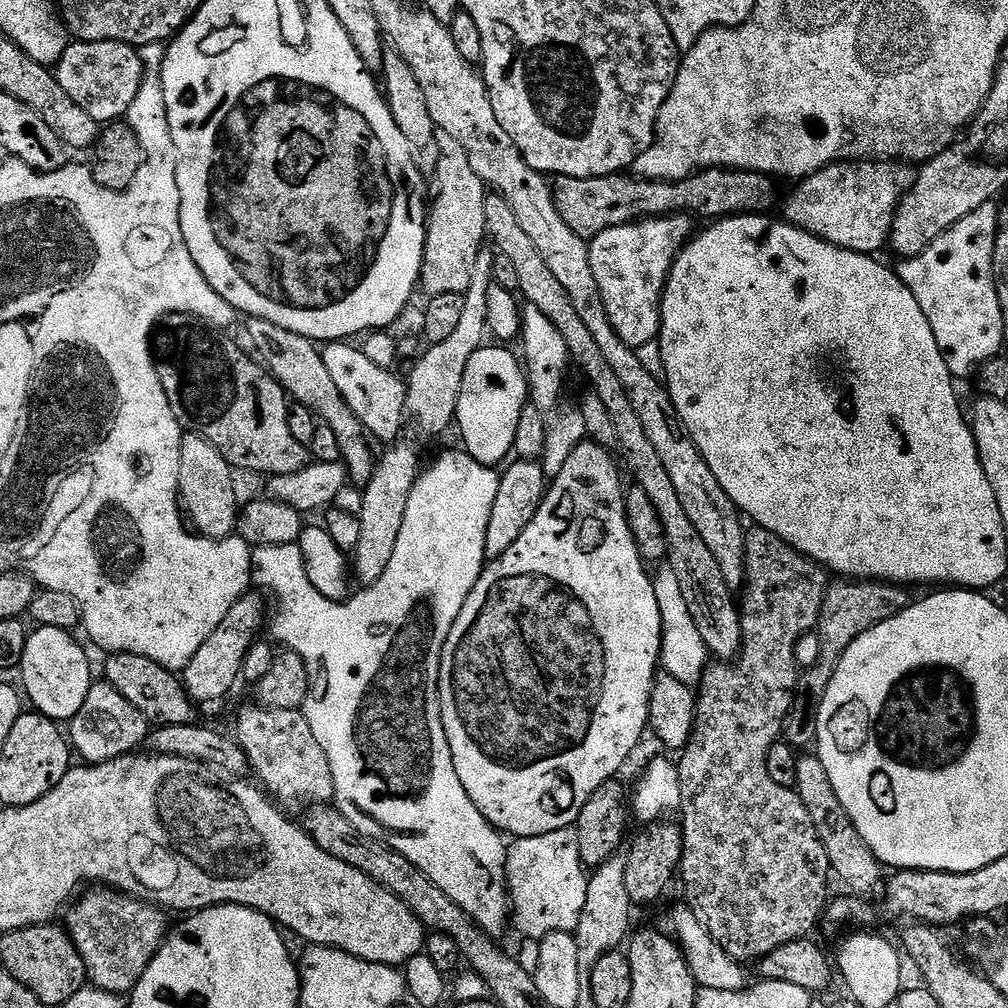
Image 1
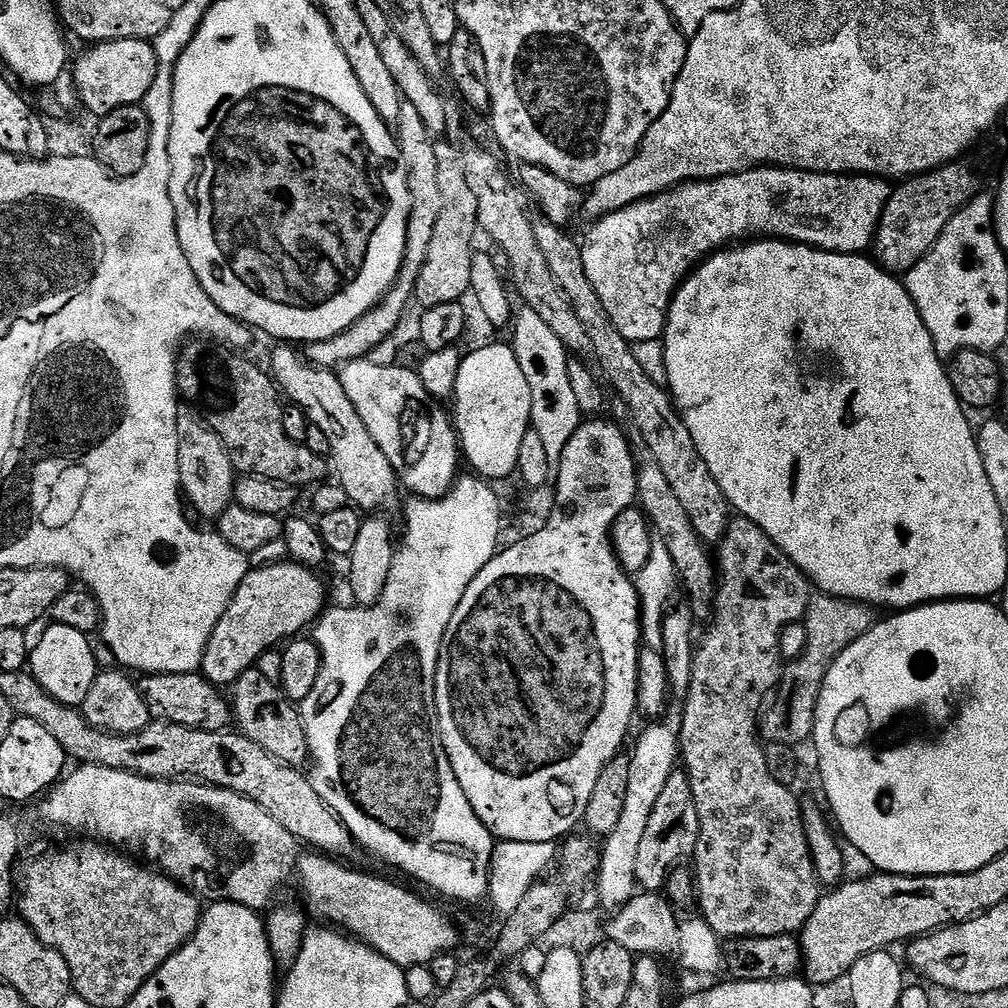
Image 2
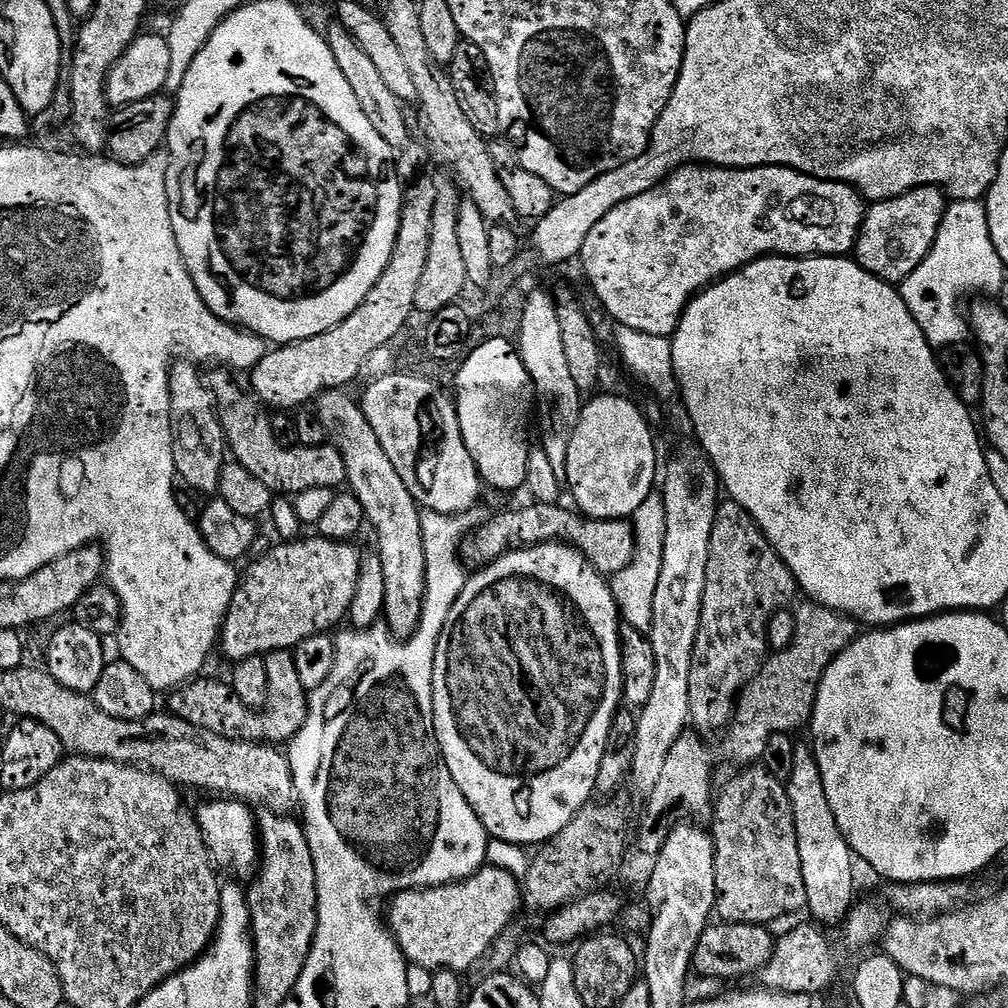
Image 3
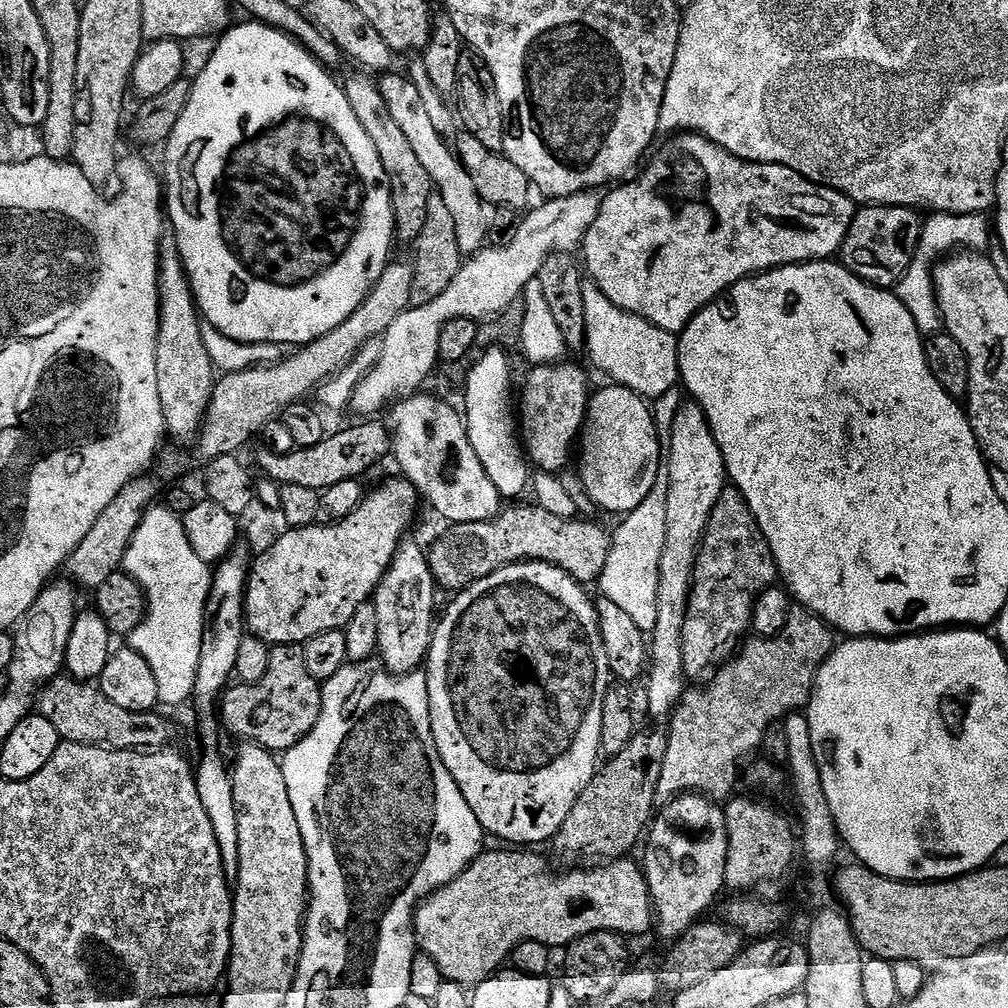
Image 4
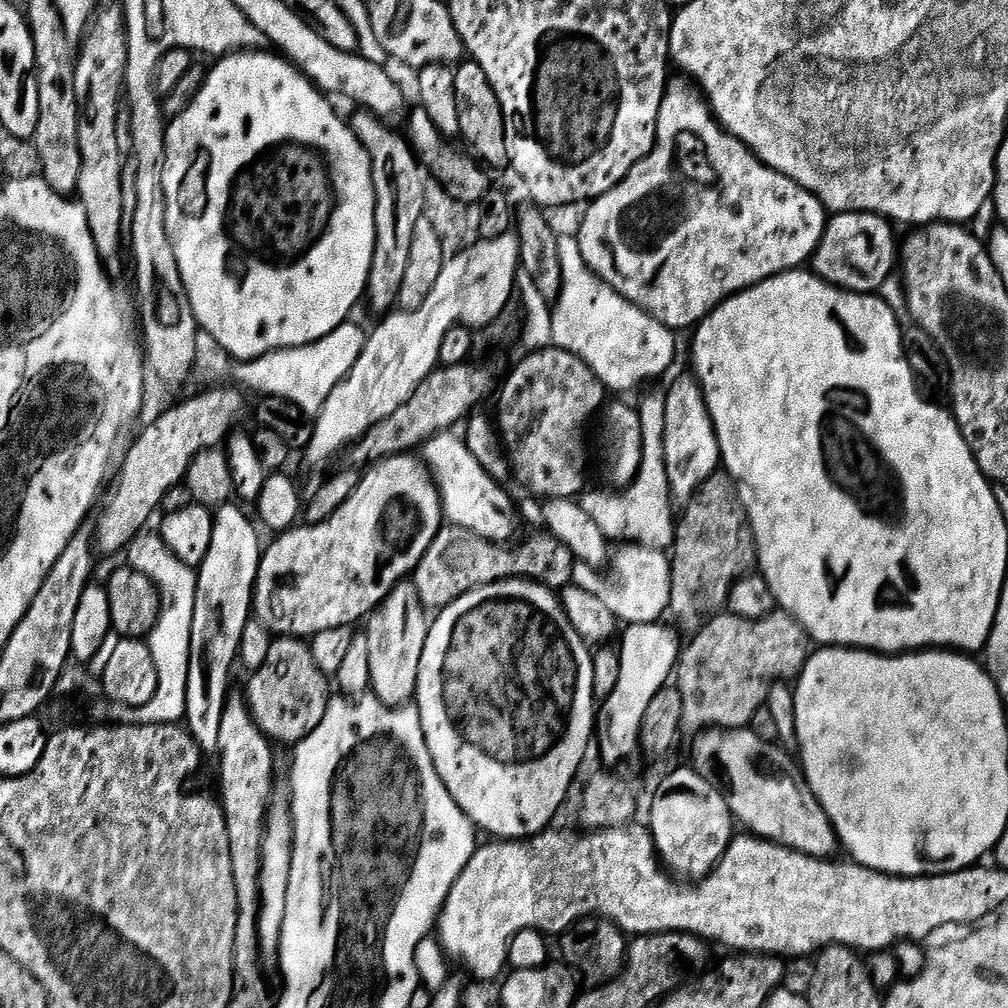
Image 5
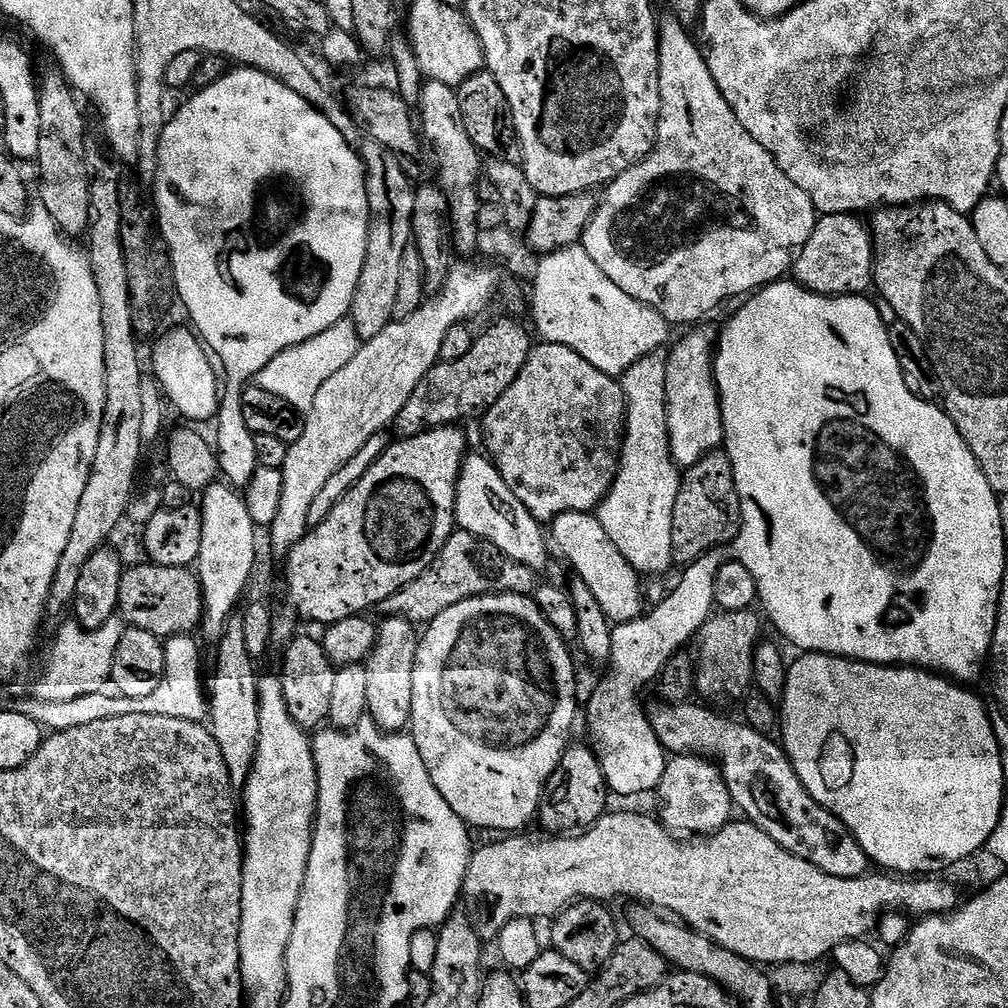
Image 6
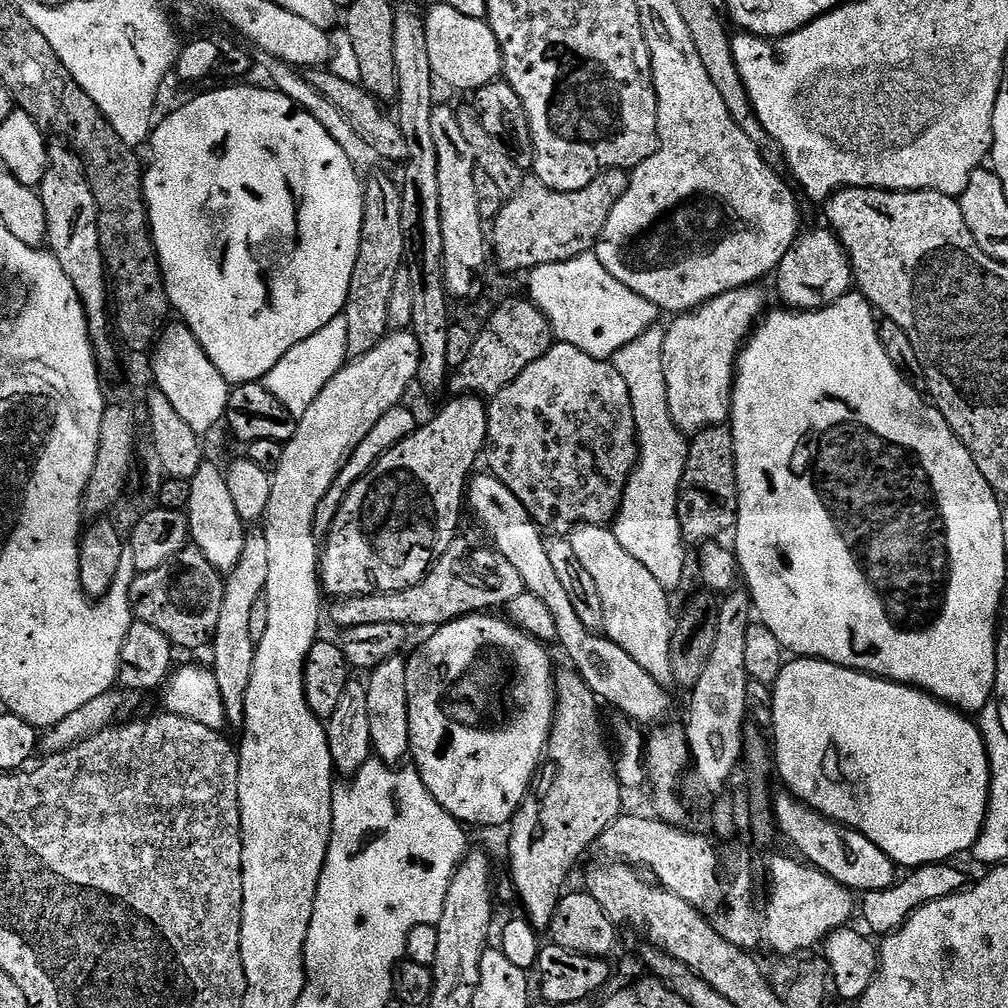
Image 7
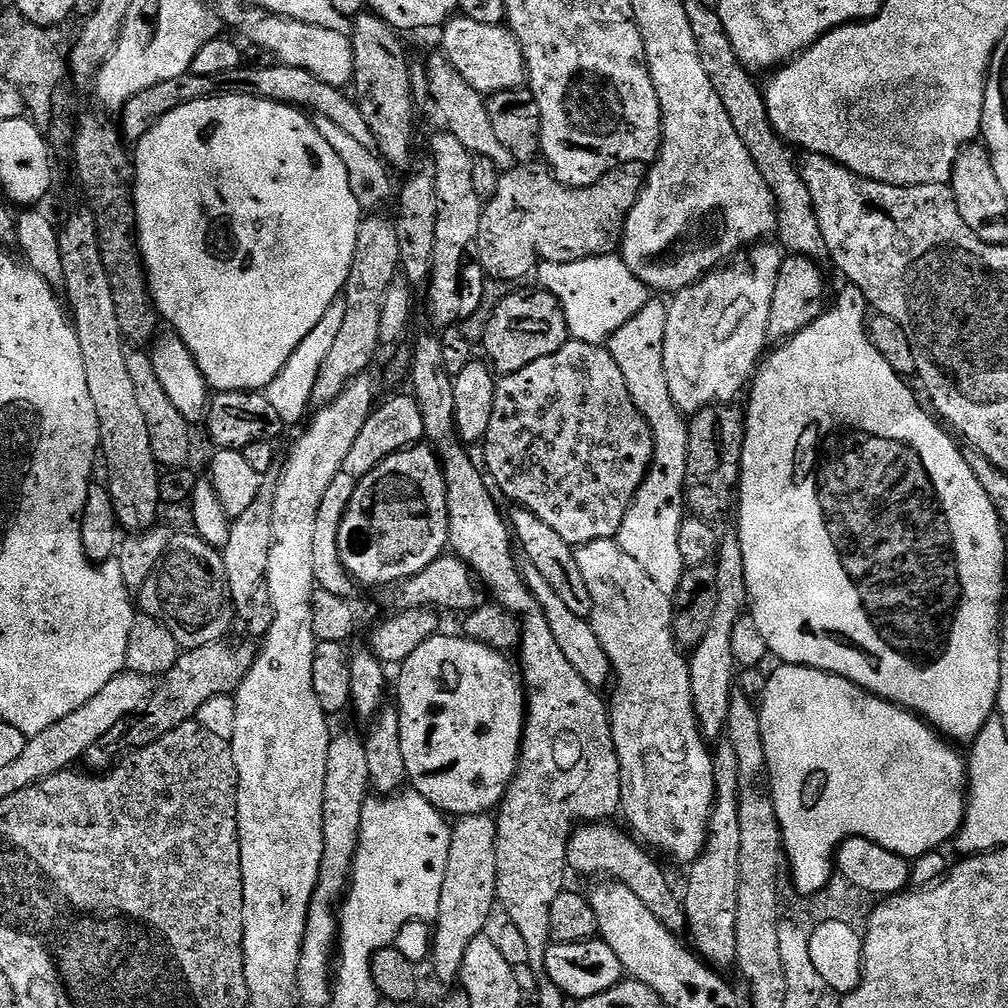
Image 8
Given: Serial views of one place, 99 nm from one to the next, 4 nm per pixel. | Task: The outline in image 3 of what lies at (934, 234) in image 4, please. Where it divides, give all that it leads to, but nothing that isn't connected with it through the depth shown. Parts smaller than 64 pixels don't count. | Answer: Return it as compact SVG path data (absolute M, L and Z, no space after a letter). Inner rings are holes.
M955 200L945 207L942 224L939 226L938 238L931 247L930 254L919 264L913 274L907 276L898 288L901 300L906 302L906 309L910 312L913 323L922 330L929 345L936 350L943 350L950 345L967 341L970 325L965 316L960 300L970 293L984 296L995 296L1004 284L1006 266L990 238L987 205L979 200Z

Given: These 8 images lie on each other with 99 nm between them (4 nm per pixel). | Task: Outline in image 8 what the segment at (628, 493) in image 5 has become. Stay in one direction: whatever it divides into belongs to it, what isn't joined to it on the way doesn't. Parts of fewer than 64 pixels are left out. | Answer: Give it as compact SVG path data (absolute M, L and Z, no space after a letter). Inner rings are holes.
M649 299L648 304L642 308L621 330L616 331L607 344L607 349L623 377L626 378L627 389L630 390L630 398L634 398L634 406L646 418L646 422L652 431L654 438L654 454L652 455L652 467L648 469L648 476L642 482L630 510L620 527L620 533L614 538L617 544L654 578L658 590L662 590L669 598L675 597L678 586L685 574L682 553L678 550L678 532L686 515L686 493L684 483L686 482L686 458L688 457L688 426L689 421L685 413L676 408L674 398L670 398L670 386L667 385L665 367L662 366L662 346L665 344L666 318L668 307L664 302Z

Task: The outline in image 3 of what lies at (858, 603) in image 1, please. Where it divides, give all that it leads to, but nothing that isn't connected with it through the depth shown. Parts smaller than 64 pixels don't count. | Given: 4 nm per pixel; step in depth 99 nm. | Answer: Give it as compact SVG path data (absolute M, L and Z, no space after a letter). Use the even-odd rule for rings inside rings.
M797 603L794 608L794 642L790 642L786 650L772 652L761 666L760 673L736 699L736 713L732 715L732 722L723 737L724 752L734 763L740 764L736 766L759 765L764 759L766 742L774 734L796 734L794 732L799 728L807 729L811 725L818 686L830 662L834 662L834 658L856 640L858 624L851 616L844 616L821 604L803 603Z

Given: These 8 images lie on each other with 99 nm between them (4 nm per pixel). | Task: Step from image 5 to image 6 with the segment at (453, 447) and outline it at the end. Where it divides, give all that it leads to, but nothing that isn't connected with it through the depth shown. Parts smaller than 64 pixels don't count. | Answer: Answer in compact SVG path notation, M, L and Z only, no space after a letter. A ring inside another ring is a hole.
M469 455L464 461L456 487L456 522L463 531L490 541L499 552L537 574L543 573L543 568L548 564L550 540L545 529L544 532L540 529L543 528L541 521L535 520L530 510L526 510L526 506L514 498L514 490L502 482L487 455Z

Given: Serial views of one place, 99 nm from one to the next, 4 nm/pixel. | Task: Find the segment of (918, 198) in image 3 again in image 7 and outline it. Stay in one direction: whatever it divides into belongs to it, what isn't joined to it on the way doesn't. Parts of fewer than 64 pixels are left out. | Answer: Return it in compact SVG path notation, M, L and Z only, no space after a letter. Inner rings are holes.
M827 226L805 231L796 237L795 244L786 250L786 258L774 273L776 292L785 309L797 312L816 312L820 308L830 308L834 302L845 299L848 291L853 291L852 263L848 261L848 251L840 245L836 233Z

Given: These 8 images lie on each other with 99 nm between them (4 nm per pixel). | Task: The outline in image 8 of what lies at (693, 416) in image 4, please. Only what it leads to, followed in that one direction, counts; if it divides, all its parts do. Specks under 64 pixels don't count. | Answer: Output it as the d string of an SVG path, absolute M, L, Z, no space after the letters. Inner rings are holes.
M772 242L755 245L747 256L748 261L745 264L733 263L723 270L707 273L698 283L675 293L671 297L672 302L667 305L662 366L665 367L667 385L670 386L670 398L674 398L676 408L680 412L695 414L714 404L732 404L735 396L743 388L745 391L749 387L765 355L764 339L768 331L770 302L774 298L774 286L778 282L784 256L781 249Z

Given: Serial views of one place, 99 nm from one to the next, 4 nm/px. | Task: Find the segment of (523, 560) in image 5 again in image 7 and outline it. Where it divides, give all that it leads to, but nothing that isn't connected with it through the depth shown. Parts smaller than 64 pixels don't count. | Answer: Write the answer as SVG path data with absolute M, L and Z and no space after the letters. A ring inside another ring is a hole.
M457 538L446 550L446 554L442 554L442 558L436 560L431 570L422 578L422 582L397 592L375 592L369 596L345 596L337 599L333 603L336 605L332 608L332 620L340 630L354 626L375 626L382 622L402 624L409 629L435 630L441 624L449 624L451 620L457 620L463 616L488 614L493 610L507 609L508 604L514 602L514 598L518 598L518 594L522 594L525 590L518 570L514 570L514 566L510 566L510 562L506 562L506 558L502 558L502 554L495 548L491 546L475 548L474 545L467 544L464 538Z

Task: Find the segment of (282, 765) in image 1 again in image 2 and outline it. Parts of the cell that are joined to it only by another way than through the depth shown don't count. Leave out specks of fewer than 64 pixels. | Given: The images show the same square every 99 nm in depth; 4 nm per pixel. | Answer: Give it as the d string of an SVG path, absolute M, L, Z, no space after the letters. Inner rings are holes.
M253 666L236 679L230 692L234 724L241 736L250 738L250 742L266 750L266 754L270 754L278 762L289 764L291 768L303 769L309 763L308 739L300 720L300 709L284 695L277 681L266 678L259 667Z

